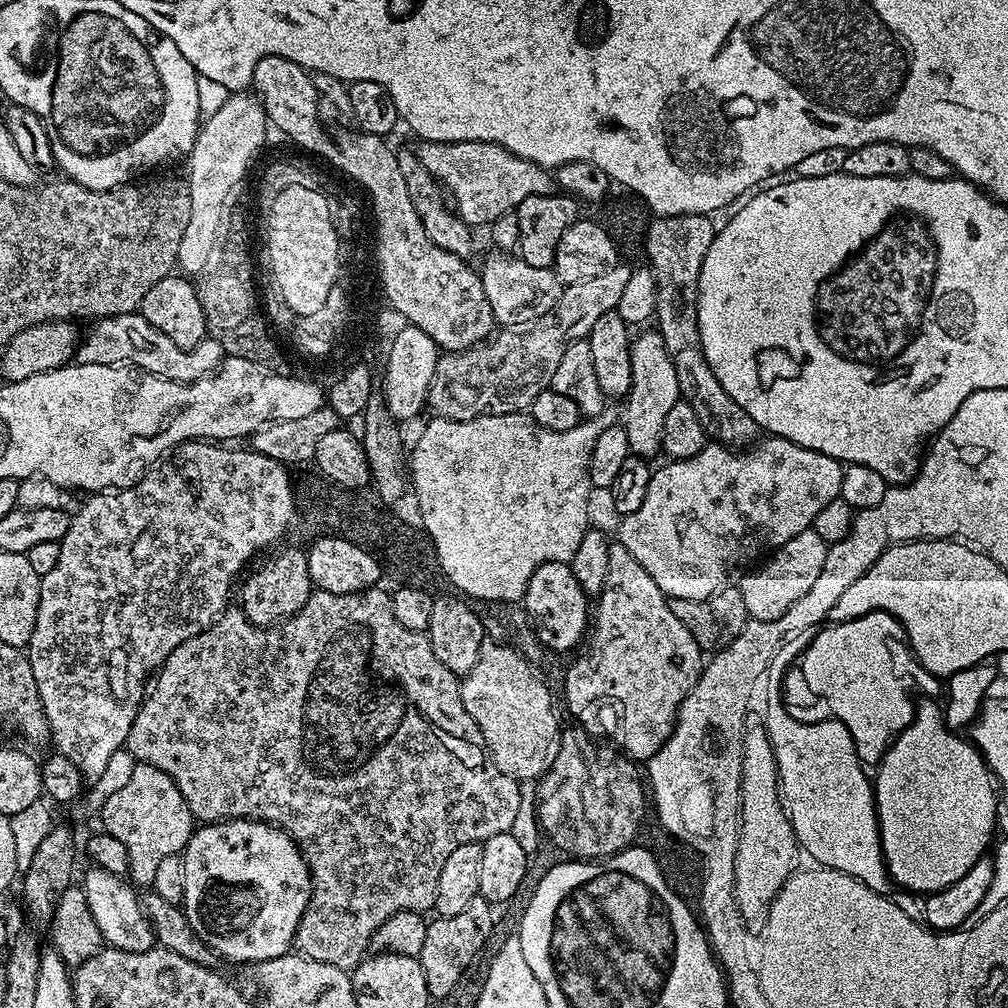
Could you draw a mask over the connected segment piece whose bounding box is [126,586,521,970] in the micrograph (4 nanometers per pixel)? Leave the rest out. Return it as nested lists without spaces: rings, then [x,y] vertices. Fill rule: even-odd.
[[[377,586],[375,588],[367,588],[365,592],[342,594],[341,596],[319,590],[313,591],[312,596],[306,602],[306,606],[302,606],[302,610],[298,610],[298,614],[294,614],[289,620],[281,620],[279,624],[270,628],[258,628],[255,624],[251,624],[245,618],[243,608],[239,606],[225,608],[223,614],[217,620],[212,621],[211,626],[205,632],[198,634],[194,638],[190,638],[186,642],[182,642],[182,646],[178,646],[165,658],[158,675],[155,677],[155,680],[157,679],[156,685],[154,685],[154,680],[150,691],[144,697],[144,702],[138,710],[134,722],[130,726],[130,734],[128,735],[128,743],[126,745],[126,751],[137,762],[153,764],[155,768],[165,772],[173,780],[178,786],[178,790],[182,794],[186,806],[191,810],[193,817],[197,821],[204,824],[215,824],[222,820],[247,820],[251,817],[251,819],[263,820],[269,824],[283,828],[295,840],[296,844],[300,847],[300,852],[304,856],[305,862],[308,864],[308,869],[312,872],[312,897],[302,914],[302,922],[296,931],[296,939],[294,941],[295,951],[306,958],[313,959],[315,962],[330,963],[332,966],[345,970],[355,968],[361,960],[365,959],[366,953],[369,951],[372,943],[372,935],[376,933],[378,926],[382,926],[382,922],[386,922],[386,918],[390,918],[399,912],[428,914],[428,912],[431,913],[435,909],[436,899],[438,898],[438,874],[442,874],[442,865],[446,862],[446,858],[450,858],[450,853],[453,850],[458,850],[458,846],[479,844],[485,840],[494,838],[494,834],[512,832],[515,829],[516,819],[520,816],[521,785],[514,777],[507,776],[505,772],[498,771],[495,764],[492,763],[488,750],[484,747],[484,739],[474,722],[474,718],[470,718],[470,714],[466,714],[466,706],[462,706],[462,694],[460,693],[460,680],[458,676],[448,670],[438,660],[437,655],[434,654],[434,650],[431,649],[431,642],[425,633],[406,630],[406,626],[402,626],[402,622],[398,622],[398,618],[394,618],[391,595],[387,591],[384,593],[382,589],[383,587]]]

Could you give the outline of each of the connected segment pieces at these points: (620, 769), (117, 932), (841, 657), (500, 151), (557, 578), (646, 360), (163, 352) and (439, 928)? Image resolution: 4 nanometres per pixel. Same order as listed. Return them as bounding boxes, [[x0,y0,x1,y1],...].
[[538,726,648,859],[82,866,157,952],[804,611,938,765],[414,140,558,226],[522,563,590,654],[622,330,682,458],[74,311,225,384],[418,896,493,1002]]

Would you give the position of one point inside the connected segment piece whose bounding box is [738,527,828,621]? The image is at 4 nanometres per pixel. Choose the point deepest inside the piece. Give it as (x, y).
(791, 570)

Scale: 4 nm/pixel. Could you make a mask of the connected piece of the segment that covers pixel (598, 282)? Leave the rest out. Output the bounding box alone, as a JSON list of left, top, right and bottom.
[427,262,632,420]

